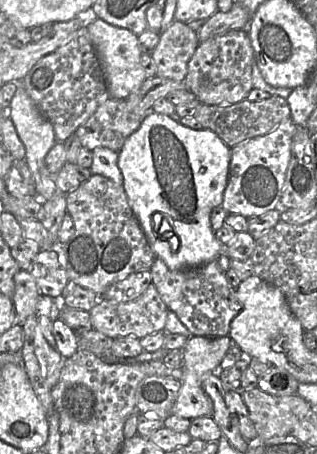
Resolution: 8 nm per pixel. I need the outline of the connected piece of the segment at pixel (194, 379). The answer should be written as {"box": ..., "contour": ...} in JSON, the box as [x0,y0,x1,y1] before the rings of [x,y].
{"box":[171,336,235,420],"contour":[[[191,336],[183,348],[183,376],[181,389],[173,405],[171,414],[193,420],[202,416],[213,414],[213,402],[203,389],[202,381],[206,373],[216,373],[224,356],[229,352],[232,344],[235,344],[229,336],[224,337],[202,337]]]}

